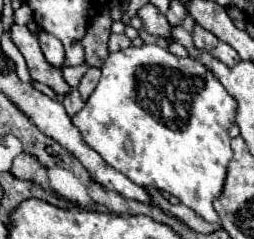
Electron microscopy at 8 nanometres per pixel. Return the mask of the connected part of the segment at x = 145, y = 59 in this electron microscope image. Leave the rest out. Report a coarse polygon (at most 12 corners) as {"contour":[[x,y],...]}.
{"contour":[[111,53],[85,143],[207,223],[237,101],[197,59]]}

